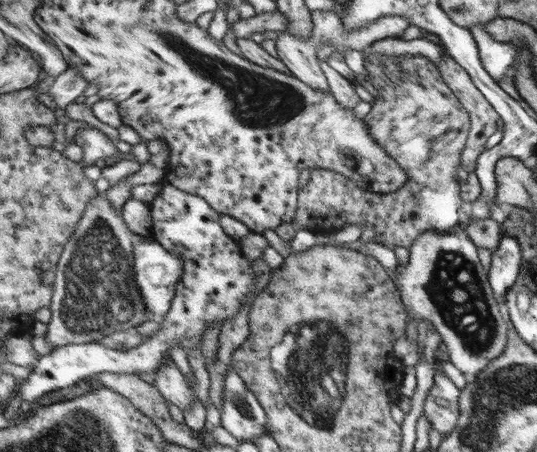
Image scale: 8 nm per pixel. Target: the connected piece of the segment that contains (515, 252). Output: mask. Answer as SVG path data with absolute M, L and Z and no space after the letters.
M503 237L491 257L489 283L497 303L505 302L508 288L514 285L521 269L521 246L513 237Z

